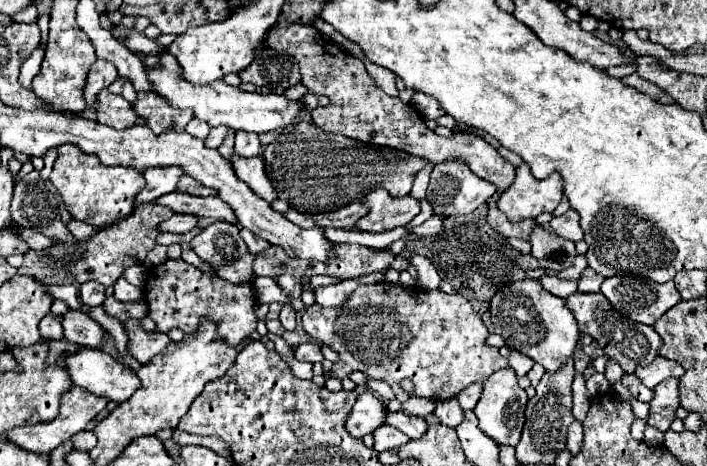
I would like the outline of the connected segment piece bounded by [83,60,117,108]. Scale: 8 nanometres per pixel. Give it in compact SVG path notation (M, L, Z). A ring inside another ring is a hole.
M97 60L91 70L89 70L89 76L87 76L87 84L83 88L83 98L85 98L85 104L89 108L95 108L97 106L97 94L107 88L113 80L117 78L117 70L115 66L111 66L111 62L107 60Z

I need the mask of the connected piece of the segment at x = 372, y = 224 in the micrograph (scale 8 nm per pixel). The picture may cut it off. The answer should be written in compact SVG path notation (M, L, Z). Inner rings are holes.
M377 188L363 198L367 214L355 222L357 230L387 232L397 226L405 226L419 214L419 202L411 196L393 198L387 190Z

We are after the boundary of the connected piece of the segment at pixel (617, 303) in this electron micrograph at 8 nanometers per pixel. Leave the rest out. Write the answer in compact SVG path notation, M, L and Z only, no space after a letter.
M613 276L607 278L601 284L601 294L609 300L609 304L621 312L623 316L631 318L633 322L641 322L641 324L655 324L655 320L659 316L663 316L669 308L673 308L681 298L679 292L675 290L675 284L669 280L665 284L653 282L649 278L639 278L639 276Z

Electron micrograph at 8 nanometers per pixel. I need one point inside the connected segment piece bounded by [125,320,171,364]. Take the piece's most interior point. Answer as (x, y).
(143, 345)

